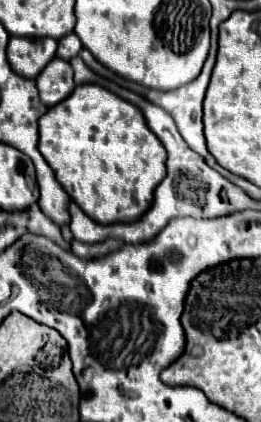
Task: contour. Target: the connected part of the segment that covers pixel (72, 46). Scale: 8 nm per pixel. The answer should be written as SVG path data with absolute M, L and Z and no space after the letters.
M69 33L65 39L59 39L57 57L59 57L59 59L65 59L65 61L71 61L81 49L83 49L83 45L81 45L81 41L77 39L77 35L75 35L75 33Z

